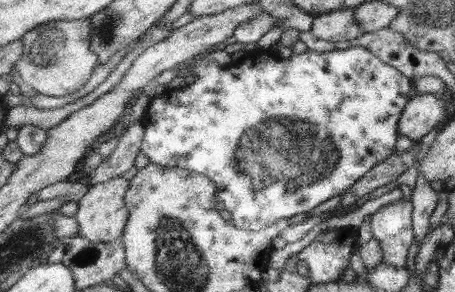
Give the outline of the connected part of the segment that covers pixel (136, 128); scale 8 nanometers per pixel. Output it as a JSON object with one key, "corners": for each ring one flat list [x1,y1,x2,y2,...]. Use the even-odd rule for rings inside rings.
{"corners":[[142,120,133,121,119,138,119,145,114,153,95,170,94,174,84,175,78,182,84,182,93,187,124,176,128,170,132,170,136,166,136,162,138,162,136,158,140,152,143,152,146,133,146,125]]}

